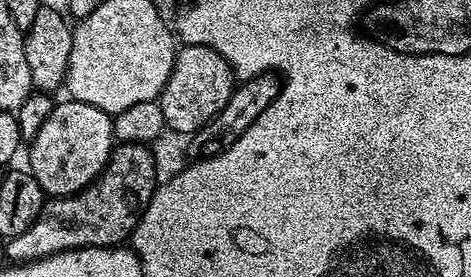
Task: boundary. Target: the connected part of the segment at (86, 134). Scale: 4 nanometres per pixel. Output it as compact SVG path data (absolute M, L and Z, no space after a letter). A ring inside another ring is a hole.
M59 102L52 109L48 121L40 125L40 133L36 133L36 137L28 143L28 170L50 197L74 195L85 189L104 170L110 160L110 152L116 146L114 121L110 114L96 109L96 105L65 102Z

